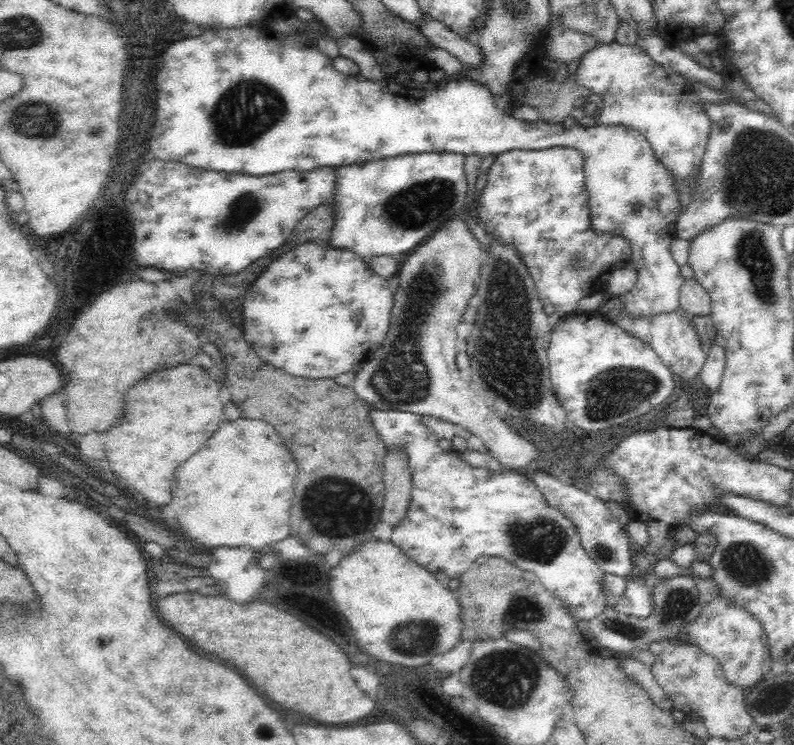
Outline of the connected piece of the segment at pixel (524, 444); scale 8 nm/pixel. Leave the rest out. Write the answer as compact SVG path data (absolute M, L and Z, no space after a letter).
M464 218L448 220L424 244L410 252L398 274L400 284L394 292L394 308L390 314L388 336L384 344L370 354L370 360L360 368L350 386L362 400L370 402L376 410L398 410L410 412L420 418L434 416L438 420L452 422L460 430L464 428L482 438L484 446L490 450L490 456L494 456L502 464L502 470L524 472L524 466L536 456L540 456L538 446L518 436L510 422L500 420L496 410L492 410L490 404L486 404L482 396L478 396L478 392L470 388L468 380L460 378L460 372L456 368L456 326L464 320L466 304L472 298L472 294L476 294L478 278L482 272L482 260L484 250L480 248L476 236L472 234Z

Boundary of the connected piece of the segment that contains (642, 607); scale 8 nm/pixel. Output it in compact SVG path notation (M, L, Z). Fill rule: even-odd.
M634 576L626 582L626 590L622 594L622 598L618 598L618 604L616 604L616 610L620 614L626 614L626 616L634 616L634 618L648 618L652 614L652 594L650 594L650 588L646 586L644 582L646 576Z

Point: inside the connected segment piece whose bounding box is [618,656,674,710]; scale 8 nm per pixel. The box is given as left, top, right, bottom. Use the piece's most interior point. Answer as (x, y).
(645, 679)

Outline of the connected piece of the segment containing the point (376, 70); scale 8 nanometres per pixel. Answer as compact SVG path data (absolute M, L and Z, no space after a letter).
M342 36L342 38L334 38L340 50L340 56L346 56L350 60L354 60L360 66L360 78L370 84L370 82L380 82L386 78L386 72L382 72L380 64L376 62L376 58L372 58L372 54L366 50L364 42L356 36Z

